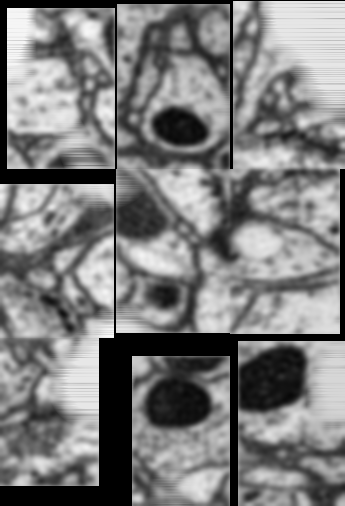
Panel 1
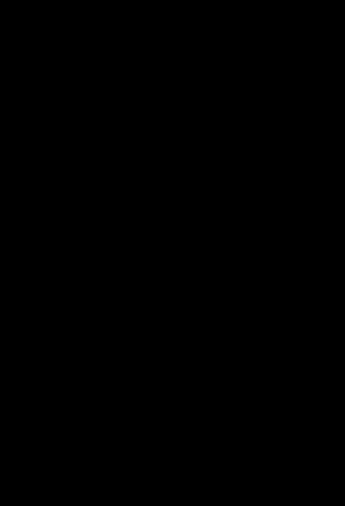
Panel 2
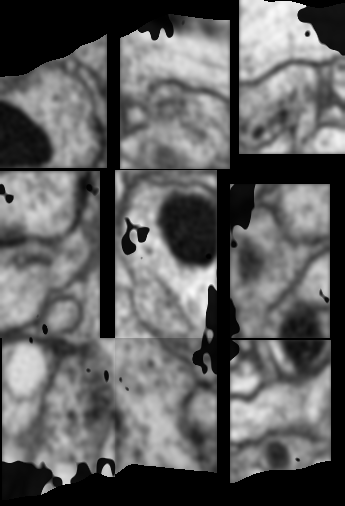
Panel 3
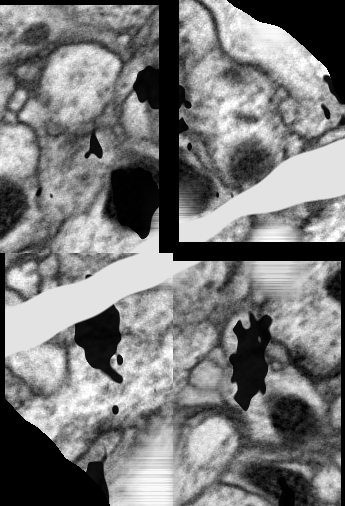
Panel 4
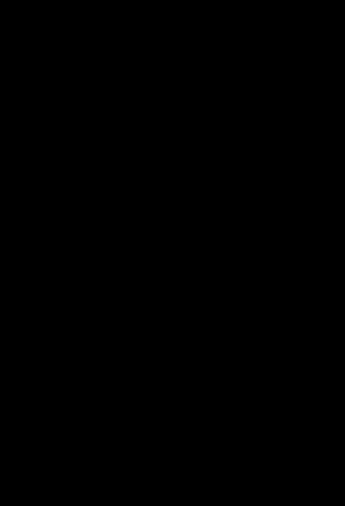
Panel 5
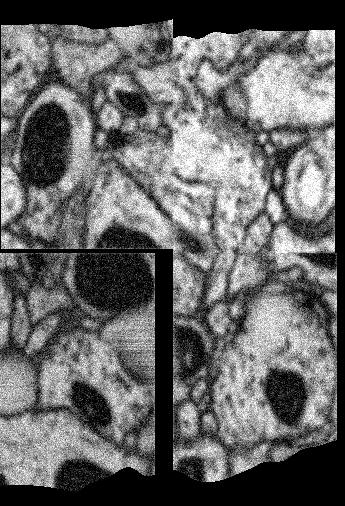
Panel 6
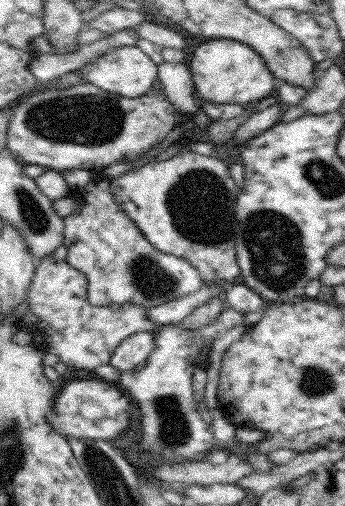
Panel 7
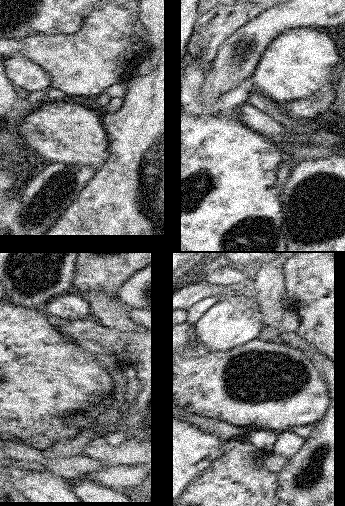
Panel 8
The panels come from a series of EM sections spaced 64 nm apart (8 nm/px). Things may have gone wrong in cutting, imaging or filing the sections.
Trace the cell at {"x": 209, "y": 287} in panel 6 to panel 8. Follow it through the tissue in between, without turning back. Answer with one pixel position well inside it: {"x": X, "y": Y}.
{"x": 1, "y": 48}

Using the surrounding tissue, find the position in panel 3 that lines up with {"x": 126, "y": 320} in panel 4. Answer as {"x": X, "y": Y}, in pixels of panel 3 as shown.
{"x": 164, "y": 326}

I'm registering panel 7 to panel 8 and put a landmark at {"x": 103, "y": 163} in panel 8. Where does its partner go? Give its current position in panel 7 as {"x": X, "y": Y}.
{"x": 57, "y": 428}

